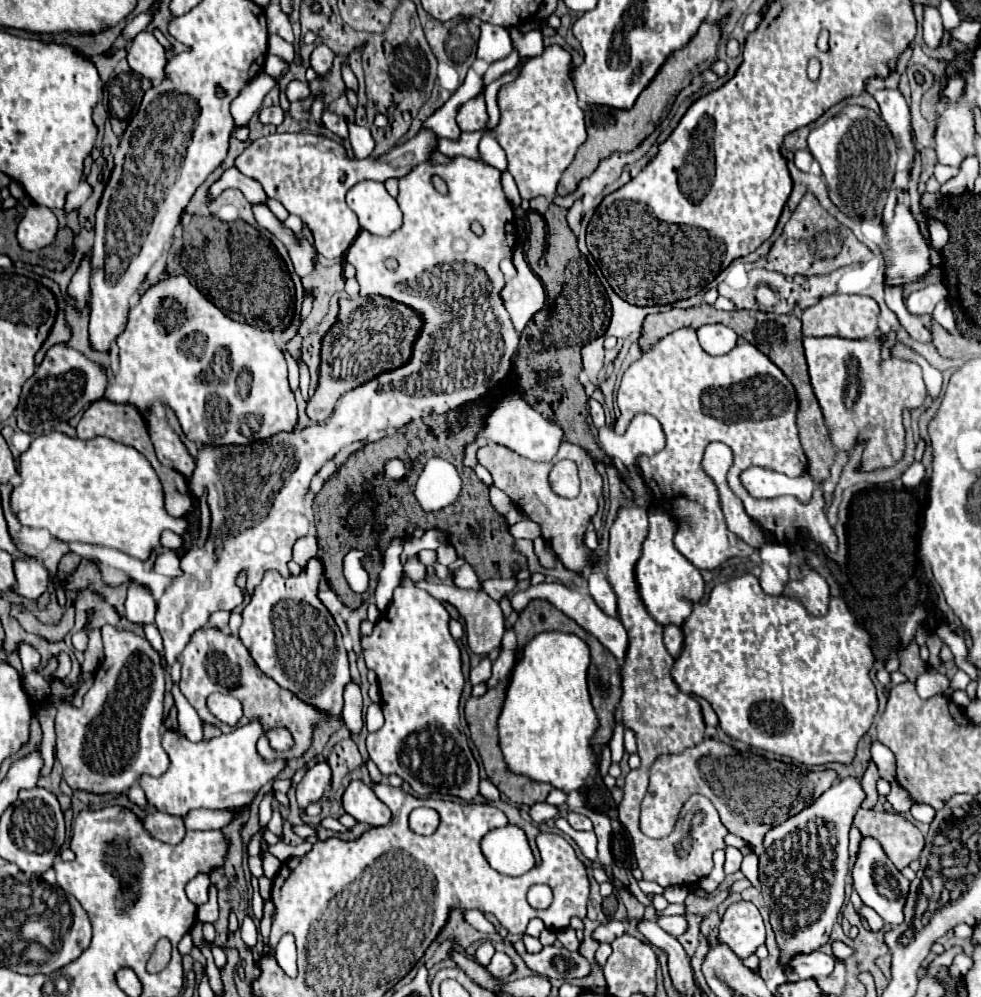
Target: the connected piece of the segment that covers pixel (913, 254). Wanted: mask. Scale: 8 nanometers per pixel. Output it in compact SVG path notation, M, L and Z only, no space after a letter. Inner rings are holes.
M897 190L893 194L893 198L897 200L895 208L893 208L893 216L887 214L885 218L885 240L887 240L887 252L891 256L891 266L887 268L887 282L889 284L913 284L915 280L919 280L929 268L929 250L925 244L925 238L919 234L915 216L909 212L907 206L907 194L903 194L901 190Z

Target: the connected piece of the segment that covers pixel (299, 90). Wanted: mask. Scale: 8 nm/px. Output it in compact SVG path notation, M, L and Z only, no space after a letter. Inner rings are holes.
M291 82L289 88L287 88L287 98L293 102L293 100L307 100L311 96L311 90L309 90L309 84L303 84L303 82Z

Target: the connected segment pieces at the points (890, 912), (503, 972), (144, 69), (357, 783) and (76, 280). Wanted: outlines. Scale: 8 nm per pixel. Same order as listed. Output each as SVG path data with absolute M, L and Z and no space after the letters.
M871 836L861 838L851 876L853 876L853 888L857 890L861 900L867 906L871 906L887 924L897 926L903 922L903 906L909 892L909 880L903 878L903 874L893 866L893 862L887 858L887 854L883 852L881 844L875 838Z
M495 952L491 964L487 966L487 970L493 974L493 976L499 976L499 978L505 978L509 974L515 972L515 964L513 960L505 954L505 952Z
M151 32L137 34L137 38L127 48L127 60L137 74L149 80L161 82L165 78L165 48L157 42L157 38Z
M353 780L343 794L347 814L369 826L385 826L391 822L391 810L375 796L373 788L361 780Z
M83 260L69 284L69 294L75 298L77 306L83 306L89 298L89 280L91 280L91 266L89 266L89 260Z

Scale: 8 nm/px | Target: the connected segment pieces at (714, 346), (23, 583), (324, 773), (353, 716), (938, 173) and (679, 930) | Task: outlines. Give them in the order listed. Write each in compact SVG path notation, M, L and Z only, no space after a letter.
M705 324L699 328L699 344L705 352L721 356L737 344L737 334L723 324Z
M35 558L15 560L15 574L17 574L17 594L37 600L41 594L47 592L49 574L41 562Z
M325 760L315 764L311 772L305 774L305 778L297 786L297 802L301 812L305 812L309 802L319 802L323 798L329 780L331 780L331 768L327 766Z
M349 682L345 688L345 706L343 706L343 722L351 734L359 734L365 726L363 722L363 700L357 684Z
M941 164L935 166L935 178L937 178L939 184L945 184L945 180L953 178L957 172L959 172L959 170L957 170L957 168L951 168L951 166L941 166Z
M681 914L681 916L661 916L661 918L657 920L657 924L659 924L667 934L673 934L673 936L681 936L681 934L687 932L687 928L689 928L685 914Z

